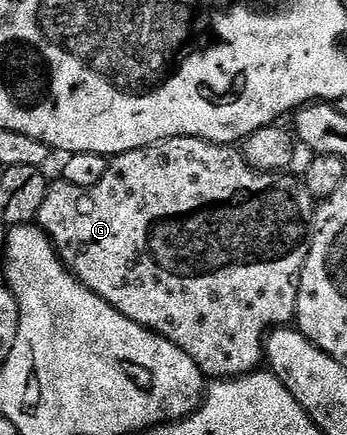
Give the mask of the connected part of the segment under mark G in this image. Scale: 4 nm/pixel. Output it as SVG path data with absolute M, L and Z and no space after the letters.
M169 137L166 141L157 141L143 149L133 149L119 153L110 161L104 179L96 187L72 187L72 183L58 179L47 188L44 203L36 224L48 235L54 244L58 257L71 273L86 285L100 299L116 307L128 319L140 323L153 333L159 333L164 339L176 343L203 375L210 379L229 379L244 377L253 373L264 361L264 338L275 327L286 327L295 320L298 312L298 284L302 278L302 268L308 259L312 222L316 202L310 196L306 186L297 176L285 173L258 173L242 158L237 148L229 145L214 145L211 141L201 141L198 137Z

